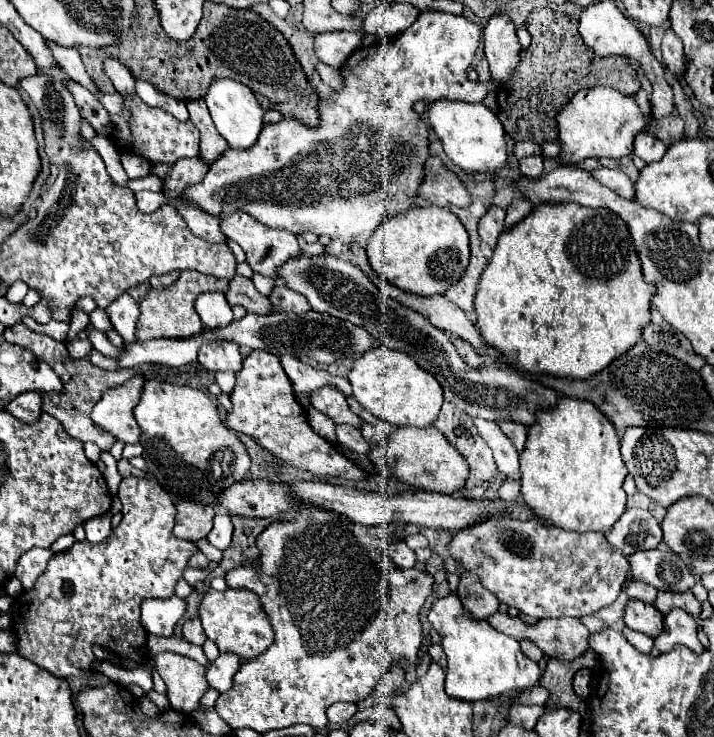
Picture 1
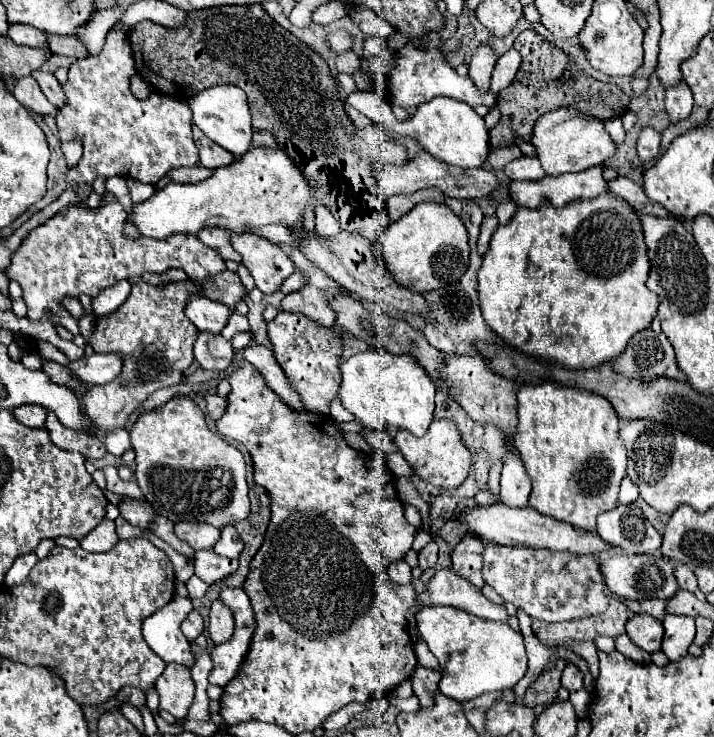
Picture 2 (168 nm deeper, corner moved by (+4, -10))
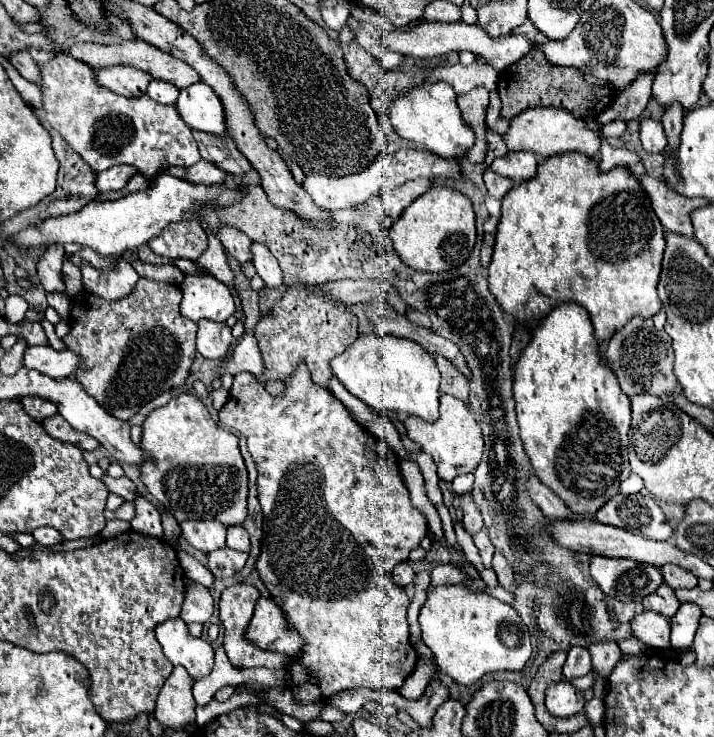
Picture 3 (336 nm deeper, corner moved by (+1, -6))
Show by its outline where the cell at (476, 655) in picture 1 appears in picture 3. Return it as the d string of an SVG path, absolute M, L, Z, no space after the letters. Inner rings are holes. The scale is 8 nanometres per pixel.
M463 584L435 586L427 594L425 604L421 606L419 622L421 622L421 630L423 630L423 642L433 652L439 670L463 686L475 684L483 674L489 674L489 672L521 670L531 656L529 630L523 624L521 616L515 612L515 608L497 598L491 598L485 592L473 592Z

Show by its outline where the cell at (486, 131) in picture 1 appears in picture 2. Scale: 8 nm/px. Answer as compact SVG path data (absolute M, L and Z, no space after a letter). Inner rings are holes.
M434 98L430 102L420 104L412 118L398 122L394 126L394 132L400 136L414 138L434 158L464 170L480 168L490 154L490 144L488 144L490 136L488 136L488 128L484 126L484 120L474 112L474 108L452 98Z

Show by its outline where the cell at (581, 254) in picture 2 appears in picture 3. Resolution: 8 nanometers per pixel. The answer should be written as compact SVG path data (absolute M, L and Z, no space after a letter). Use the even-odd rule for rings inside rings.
M565 152L541 160L535 178L515 184L505 194L487 280L503 312L519 322L533 324L561 302L579 302L587 308L595 336L603 344L633 316L651 318L661 310L657 282L663 252L665 228L631 170L627 166L615 166L609 172L601 172L597 158L581 152Z

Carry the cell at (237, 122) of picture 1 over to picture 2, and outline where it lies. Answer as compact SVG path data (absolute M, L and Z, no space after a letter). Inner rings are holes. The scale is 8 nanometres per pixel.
M212 86L204 92L200 92L198 96L194 96L194 100L188 100L194 116L192 122L216 144L220 144L224 150L228 150L230 154L244 156L250 146L252 146L252 116L250 116L250 108L248 108L248 100L246 94L242 92L242 88L238 86Z

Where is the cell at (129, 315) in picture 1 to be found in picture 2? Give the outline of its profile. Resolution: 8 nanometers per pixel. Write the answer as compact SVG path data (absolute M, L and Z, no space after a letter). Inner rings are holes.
M120 280L118 284L106 288L106 292L102 292L102 296L92 300L92 308L94 308L96 318L104 318L104 316L110 316L112 312L116 312L120 308L120 304L124 304L128 294L130 294L128 280Z

